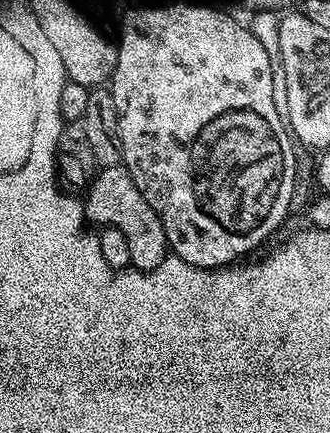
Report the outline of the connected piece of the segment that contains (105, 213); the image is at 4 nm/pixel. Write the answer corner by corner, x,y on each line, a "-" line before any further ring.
123,164
105,165
98,170
99,174
92,176
89,181
87,197
85,196
85,213
88,218
96,221
99,227
111,226
119,228
125,240
129,243
131,265
144,271
157,267
169,255
169,246
165,227
153,211
153,207
137,191
137,183
133,183
133,175

